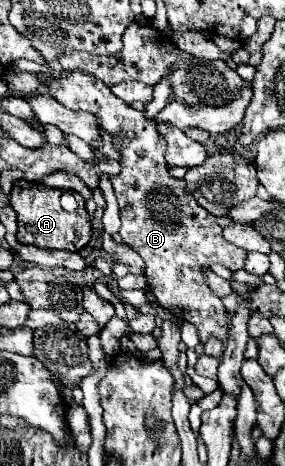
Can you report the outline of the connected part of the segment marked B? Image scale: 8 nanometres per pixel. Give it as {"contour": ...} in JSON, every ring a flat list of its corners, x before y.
{"contour":[[80,70,68,72,66,76,48,82,48,88,60,104,70,110,86,110,94,114,102,130,118,136,122,170,118,176,112,176,110,182,120,204,120,236,146,262,144,276,156,302,170,310,178,320,194,324,202,344,208,336,226,340,226,308,222,300,208,288,204,280,204,268,218,262,230,270,240,270,244,268,244,258,248,252,230,244,222,236,222,226,218,224,216,216,200,208,196,198,188,194,182,178,170,176,170,166,164,158,164,136,158,132,156,122,144,118,144,112,134,110,116,98,104,82]]}

